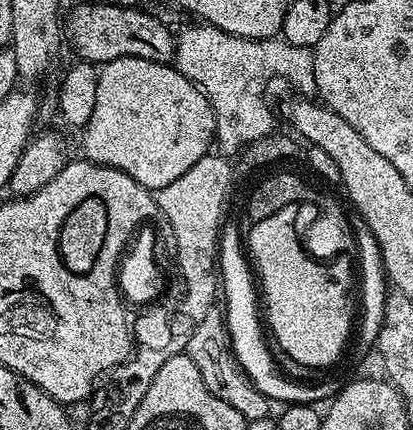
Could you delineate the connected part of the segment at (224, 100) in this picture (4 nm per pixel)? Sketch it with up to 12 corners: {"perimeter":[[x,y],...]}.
{"perimeter":[[176,35],[172,61],[207,96],[220,149],[274,133],[269,85],[317,94],[310,48]]}

